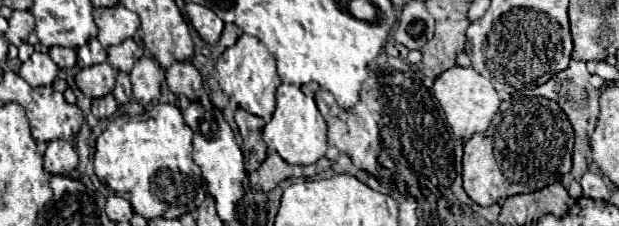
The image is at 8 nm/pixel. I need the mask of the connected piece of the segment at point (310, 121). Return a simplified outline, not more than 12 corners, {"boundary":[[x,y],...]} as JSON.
{"boundary":[[295,84],[277,88],[263,128],[268,153],[315,164],[327,152],[327,124]]}

